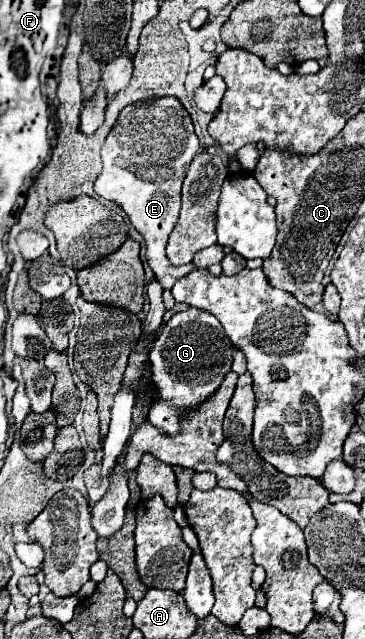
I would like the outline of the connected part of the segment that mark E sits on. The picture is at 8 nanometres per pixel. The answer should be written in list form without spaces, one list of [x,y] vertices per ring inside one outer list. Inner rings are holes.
[[[173,96],[151,98],[125,106],[101,150],[103,170],[95,180],[95,192],[101,198],[119,204],[135,230],[145,238],[149,268],[165,290],[173,288],[177,276],[185,278],[195,269],[193,263],[179,268],[171,266],[165,256],[165,246],[179,216],[181,182],[197,150],[199,140],[193,132],[191,116]]]

